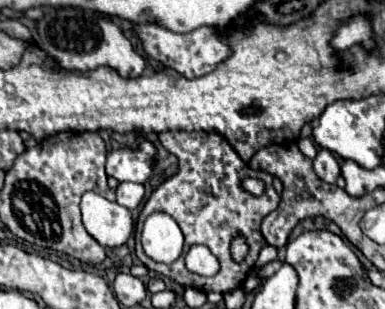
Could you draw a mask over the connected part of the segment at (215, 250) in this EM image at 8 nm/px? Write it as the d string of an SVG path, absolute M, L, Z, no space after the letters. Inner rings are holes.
M166 131L160 133L160 143L178 157L178 173L170 179L166 179L146 201L146 205L140 211L138 217L138 229L136 229L136 255L138 259L152 271L170 277L172 281L180 283L182 287L194 287L198 291L218 291L218 293L232 293L234 289L238 289L248 273L254 269L256 259L260 249L266 245L262 233L260 233L260 223L262 219L274 211L280 203L280 195L274 191L272 185L272 175L262 171L262 169L250 169L240 157L238 153L230 147L230 143L218 135L218 133L208 133L208 131ZM246 177L254 177L254 179L262 179L264 181L264 193L260 197L250 195L248 191L244 191L242 187L242 179ZM154 211L160 213L168 213L170 217L174 217L174 221L178 221L186 243L184 243L184 253L180 255L180 259L176 259L170 265L164 263L156 263L152 261L142 245L140 245L140 225L142 221L152 215ZM236 235L242 235L246 239L248 245L248 255L242 259L242 263L236 263L230 255L230 243L236 239ZM192 245L206 245L212 255L220 261L220 271L212 277L200 277L192 271L186 269L184 265L184 255L188 253L188 249Z

